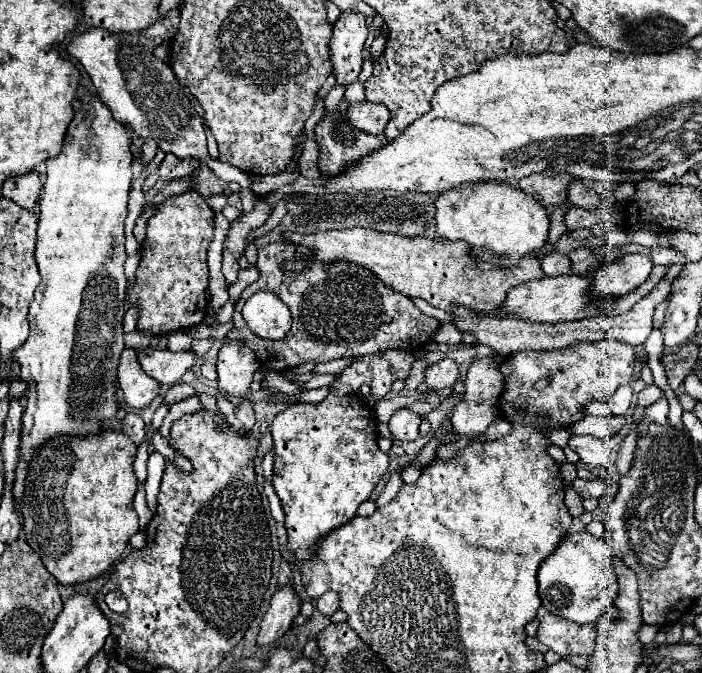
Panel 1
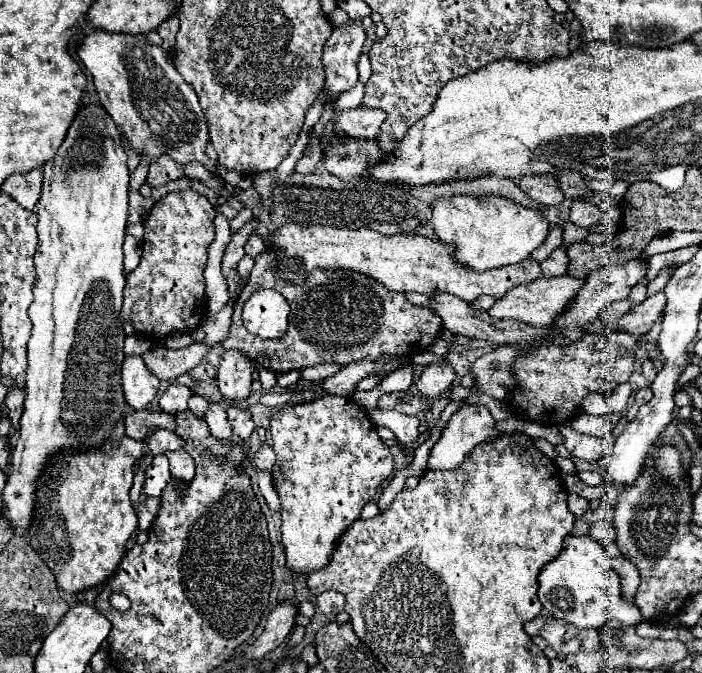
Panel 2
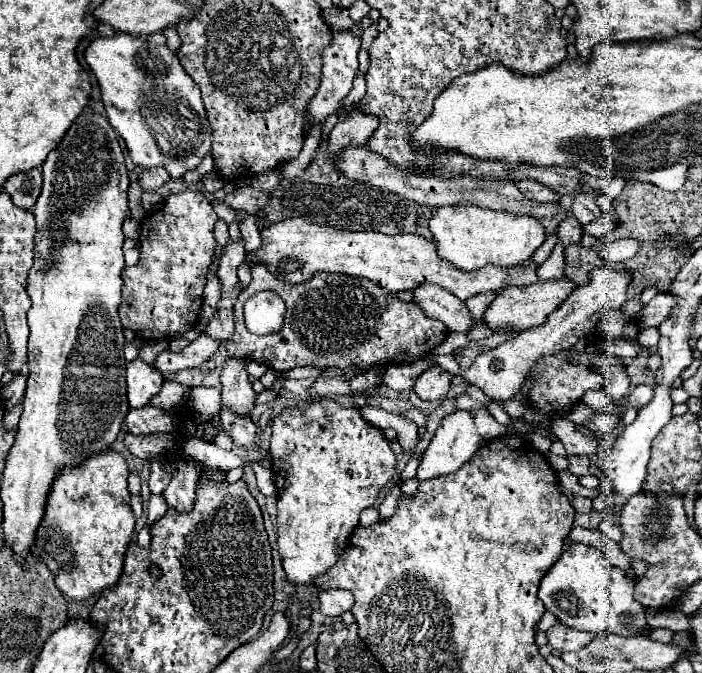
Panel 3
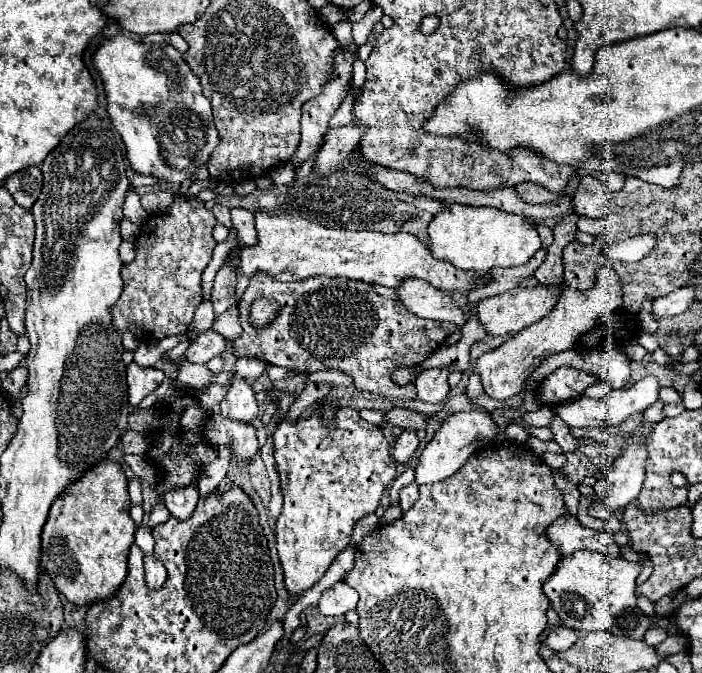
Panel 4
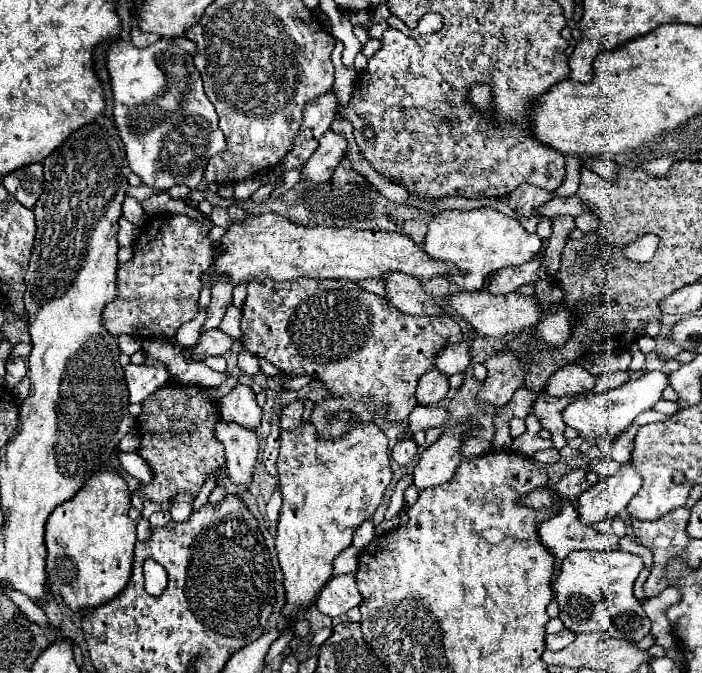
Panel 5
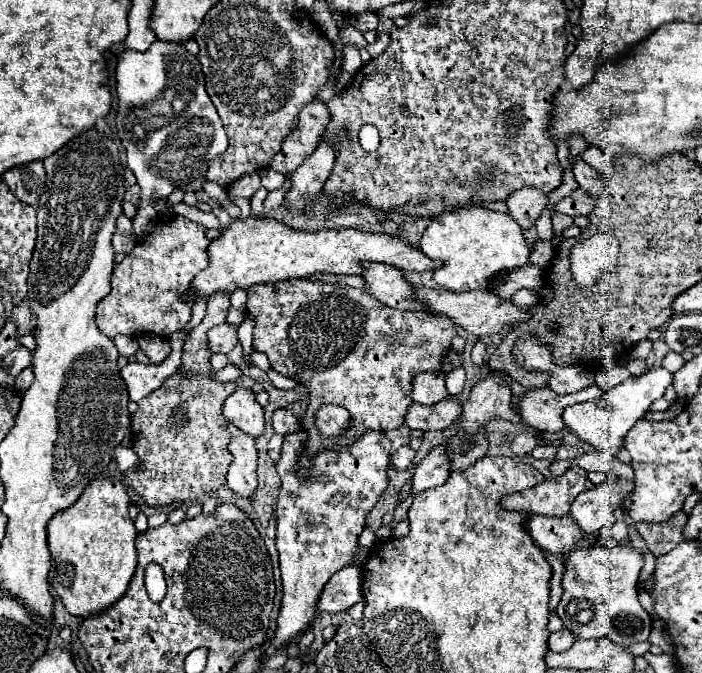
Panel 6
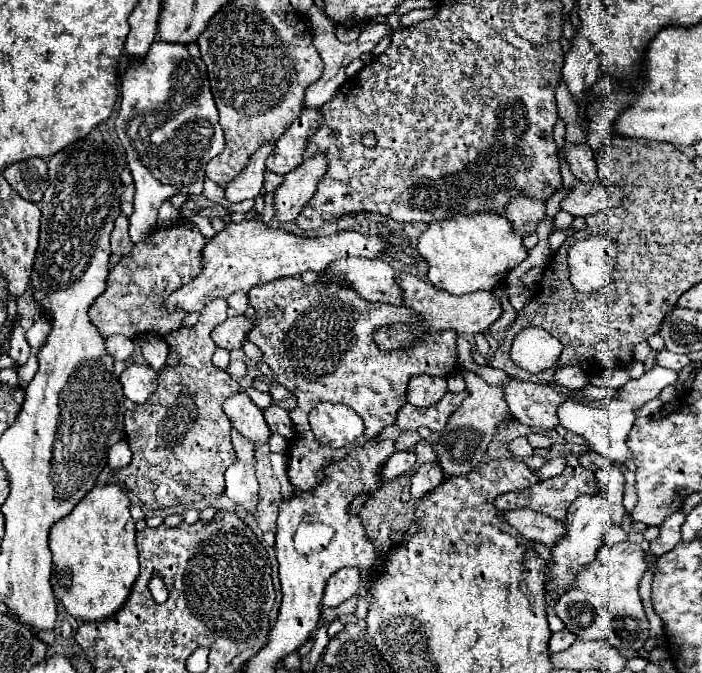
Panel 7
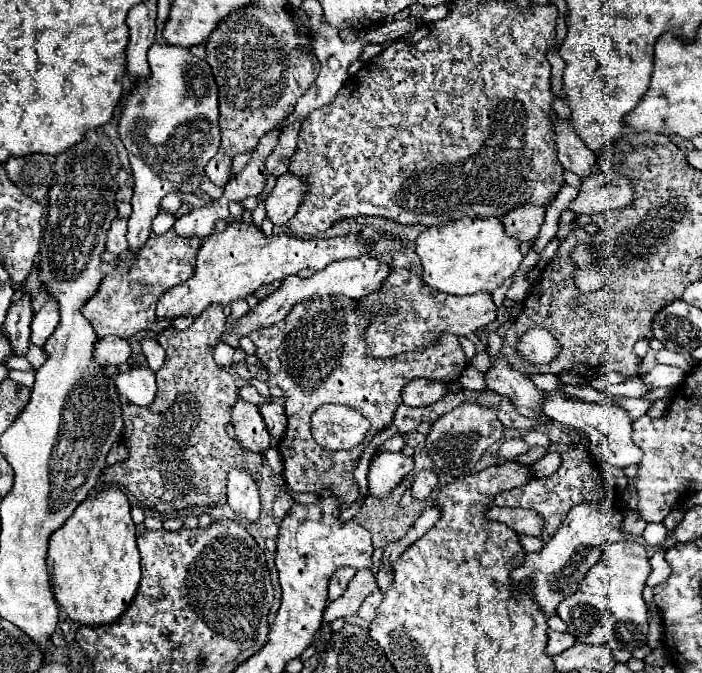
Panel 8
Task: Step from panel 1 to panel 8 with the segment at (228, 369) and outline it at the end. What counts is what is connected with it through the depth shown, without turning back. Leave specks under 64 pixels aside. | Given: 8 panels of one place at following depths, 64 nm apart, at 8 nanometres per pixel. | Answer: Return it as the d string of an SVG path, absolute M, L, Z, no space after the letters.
M236 400L232 404L232 426L236 430L240 444L246 450L264 452L270 446L270 434L266 430L258 406L246 400Z

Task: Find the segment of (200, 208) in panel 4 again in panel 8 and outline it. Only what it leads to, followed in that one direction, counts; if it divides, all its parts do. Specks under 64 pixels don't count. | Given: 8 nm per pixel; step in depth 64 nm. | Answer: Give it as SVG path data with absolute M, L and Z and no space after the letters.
M174 230L164 234L150 234L148 242L138 250L134 264L128 270L114 270L104 276L100 284L100 292L84 306L84 316L94 326L98 338L118 334L122 338L132 338L142 330L150 330L160 334L164 328L172 326L174 320L158 320L156 318L156 302L158 298L174 288L180 282L192 278L192 270L196 268L196 250L202 246L202 238L198 236L180 236Z

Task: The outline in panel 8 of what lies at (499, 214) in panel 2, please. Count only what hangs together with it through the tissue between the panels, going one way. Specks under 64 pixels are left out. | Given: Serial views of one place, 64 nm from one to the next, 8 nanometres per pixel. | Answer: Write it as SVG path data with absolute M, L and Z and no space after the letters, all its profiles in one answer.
M460 218L430 226L418 236L416 252L424 266L424 282L440 292L456 296L496 290L514 274L524 258L520 240L506 234L500 218Z

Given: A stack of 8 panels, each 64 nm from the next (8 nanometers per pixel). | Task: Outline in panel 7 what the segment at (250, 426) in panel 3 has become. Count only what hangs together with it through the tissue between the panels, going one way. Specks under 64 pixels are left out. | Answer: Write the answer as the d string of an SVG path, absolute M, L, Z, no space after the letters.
M232 428L232 446L236 450L236 462L226 470L226 496L248 512L256 510L258 504L258 480L256 480L256 448L252 440L240 436Z

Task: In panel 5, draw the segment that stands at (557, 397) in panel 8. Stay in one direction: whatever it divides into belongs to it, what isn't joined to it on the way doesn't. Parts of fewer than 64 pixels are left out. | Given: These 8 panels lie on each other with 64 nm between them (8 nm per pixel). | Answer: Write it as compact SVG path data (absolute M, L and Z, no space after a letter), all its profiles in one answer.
M648 372L642 378L630 380L606 394L588 394L588 396L576 398L572 404L564 408L562 418L566 426L576 428L586 438L592 438L592 440L596 440L598 436L616 438L618 432L626 430L640 412L650 410L660 400L660 394L666 386L668 386L668 378L662 372Z

